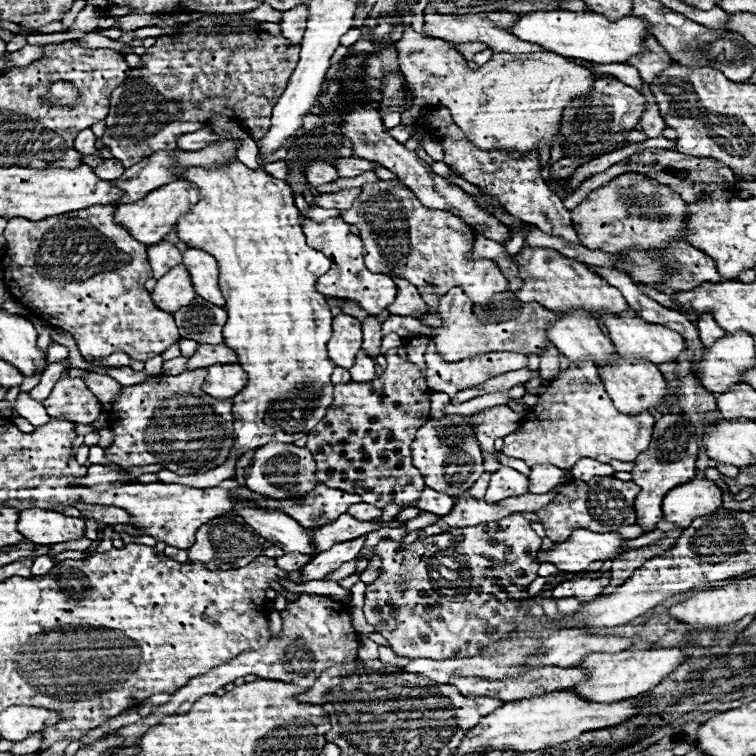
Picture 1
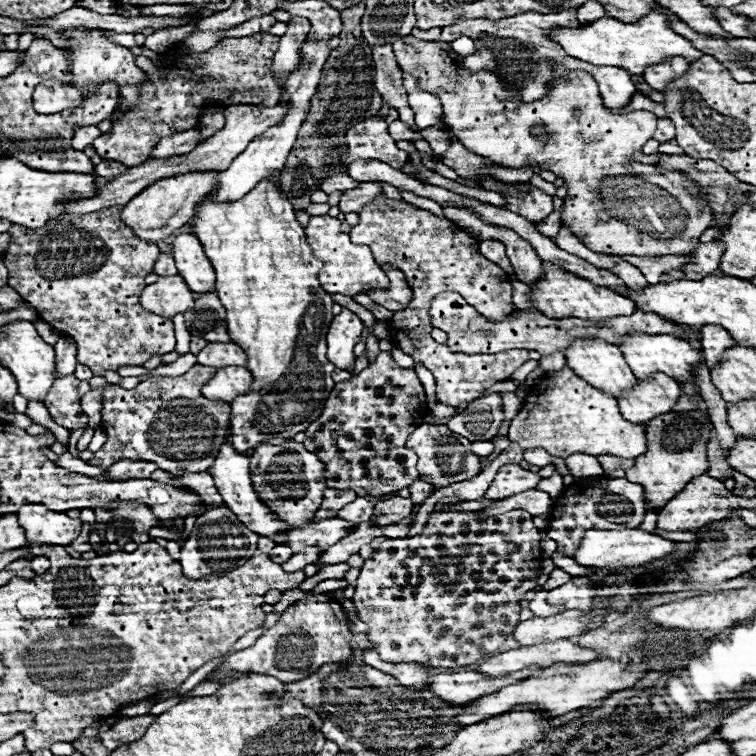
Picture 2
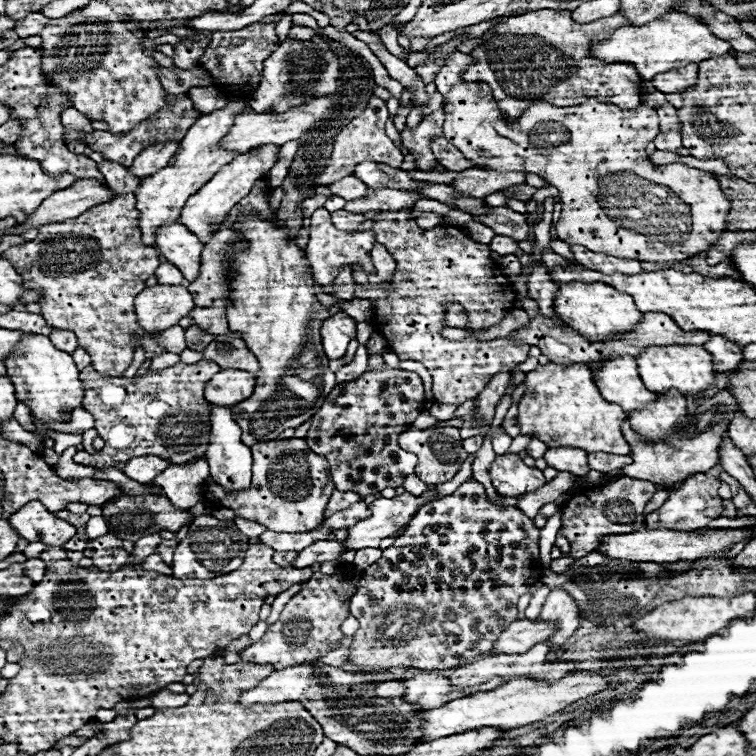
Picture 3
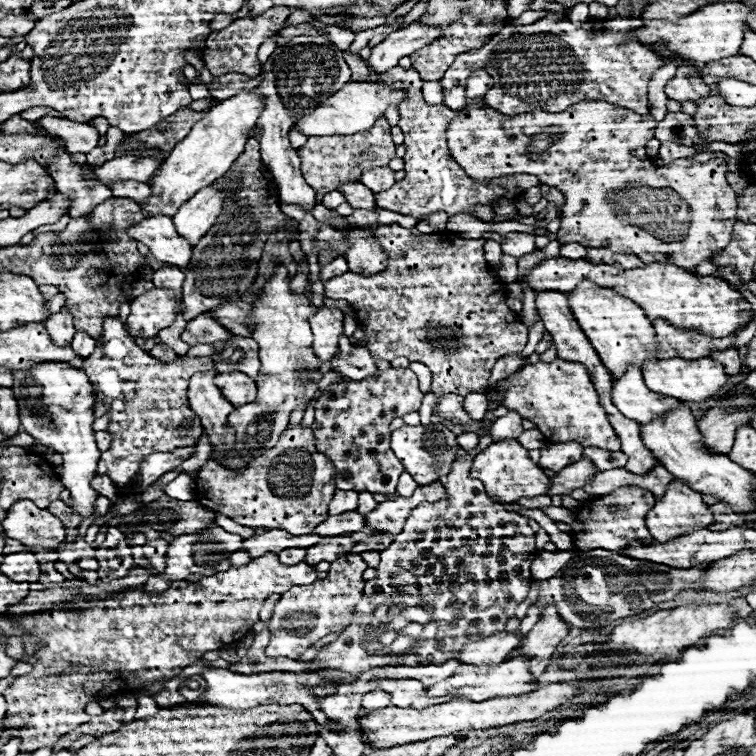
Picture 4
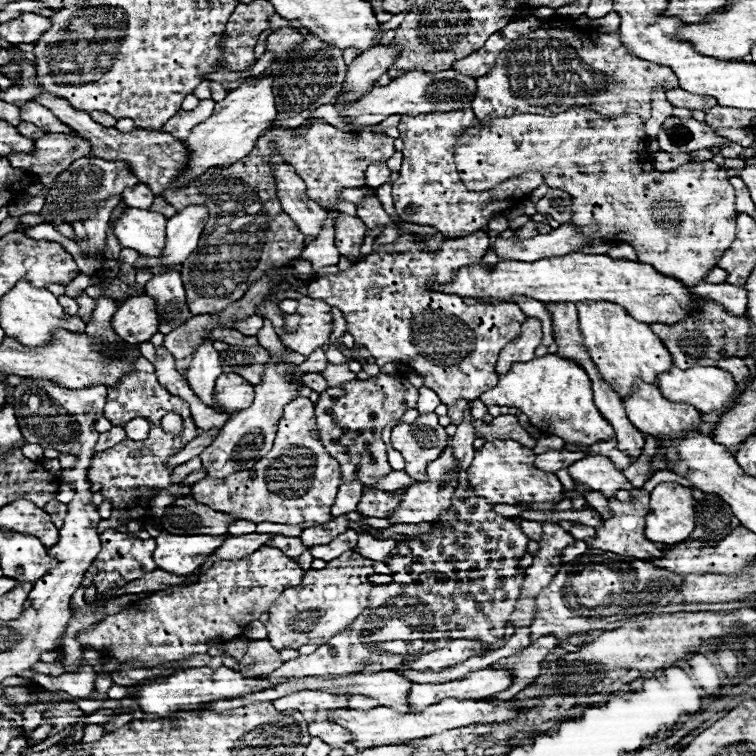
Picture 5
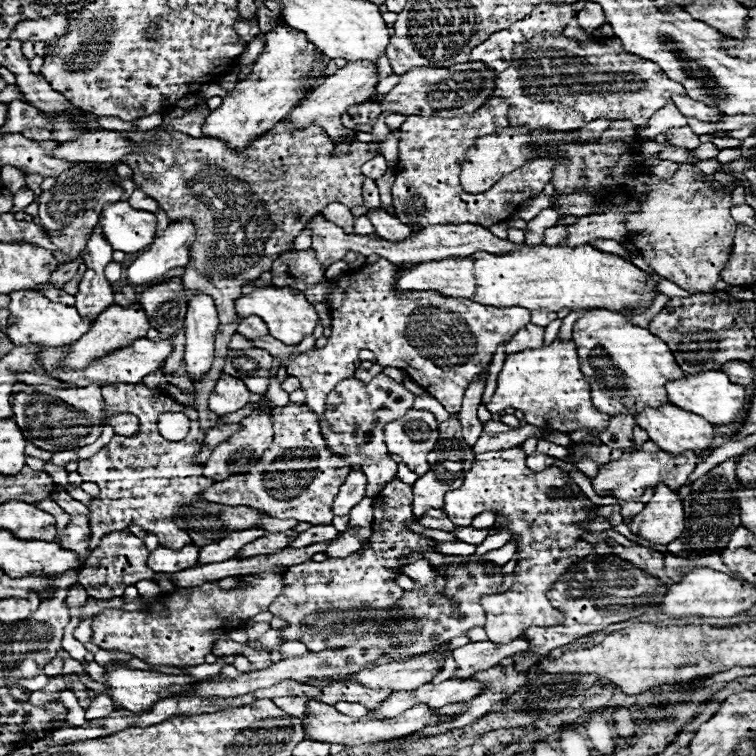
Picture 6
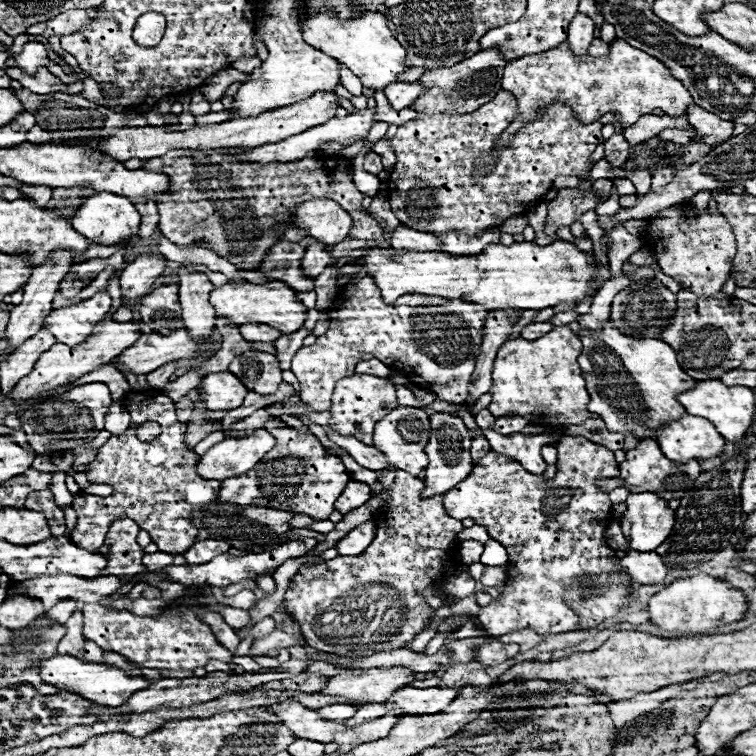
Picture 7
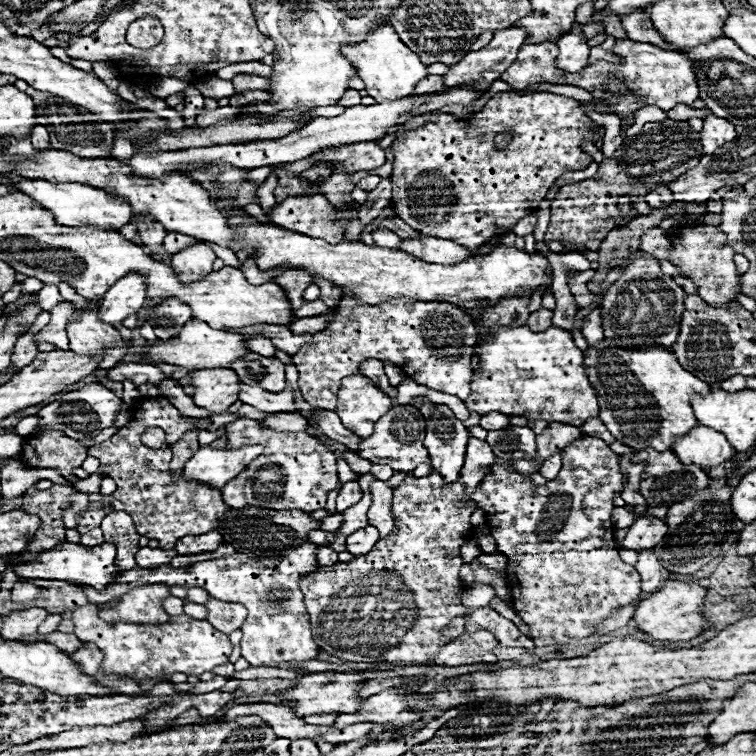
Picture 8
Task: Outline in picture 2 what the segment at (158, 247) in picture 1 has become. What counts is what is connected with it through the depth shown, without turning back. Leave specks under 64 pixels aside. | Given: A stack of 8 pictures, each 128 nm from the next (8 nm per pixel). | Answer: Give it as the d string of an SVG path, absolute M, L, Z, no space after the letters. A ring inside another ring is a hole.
M160 254L158 262L154 264L154 272L158 276L162 276L162 278L166 278L166 276L178 276L178 270L174 266L174 258L170 254Z

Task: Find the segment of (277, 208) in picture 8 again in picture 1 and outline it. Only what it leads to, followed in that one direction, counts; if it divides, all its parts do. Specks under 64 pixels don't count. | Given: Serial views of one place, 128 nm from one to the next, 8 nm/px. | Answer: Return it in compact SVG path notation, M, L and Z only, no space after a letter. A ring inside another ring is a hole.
M394 278L394 282L398 286L398 294L396 294L396 300L392 302L392 306L388 306L390 314L414 316L416 318L416 316L422 316L422 314L428 312L428 306L420 298L420 292L416 290L416 286L412 286L404 278Z

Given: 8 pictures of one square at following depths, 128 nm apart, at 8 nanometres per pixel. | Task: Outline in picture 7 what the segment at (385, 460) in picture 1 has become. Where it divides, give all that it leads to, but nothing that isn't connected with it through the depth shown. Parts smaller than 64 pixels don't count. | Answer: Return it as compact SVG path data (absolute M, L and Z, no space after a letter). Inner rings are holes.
M352 374L348 378L342 378L334 388L332 408L330 408L332 410L330 424L340 434L356 436L360 442L372 446L372 434L374 434L376 422L382 420L396 406L398 406L396 392L394 392L394 386L388 380L376 378L376 376L370 376L370 374Z

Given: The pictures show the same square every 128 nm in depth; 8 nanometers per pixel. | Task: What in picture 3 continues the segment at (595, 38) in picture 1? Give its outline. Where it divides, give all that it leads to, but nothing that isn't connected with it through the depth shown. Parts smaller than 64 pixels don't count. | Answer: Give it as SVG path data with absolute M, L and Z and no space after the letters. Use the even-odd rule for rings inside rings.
M670 12L646 26L622 26L608 40L596 42L592 46L592 56L604 62L628 62L634 64L644 80L652 80L656 74L666 70L676 70L690 62L702 62L704 58L724 56L730 52L730 42L714 38L708 24L684 12Z

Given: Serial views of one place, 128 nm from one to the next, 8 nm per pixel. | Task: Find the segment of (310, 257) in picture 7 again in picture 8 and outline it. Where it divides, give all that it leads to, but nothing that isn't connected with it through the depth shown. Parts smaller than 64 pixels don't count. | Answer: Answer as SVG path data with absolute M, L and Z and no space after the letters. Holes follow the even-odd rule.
M284 270L284 274L276 276L272 282L276 282L278 286L282 286L282 290L286 292L288 296L288 302L292 306L292 312L296 314L296 310L302 306L304 298L304 290L312 284L312 276L310 274L304 274L304 270Z

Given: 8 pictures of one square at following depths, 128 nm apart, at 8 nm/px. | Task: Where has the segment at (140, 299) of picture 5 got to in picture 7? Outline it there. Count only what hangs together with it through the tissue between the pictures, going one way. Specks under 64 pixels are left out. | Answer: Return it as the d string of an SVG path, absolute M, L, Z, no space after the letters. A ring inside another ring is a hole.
M108 314L106 320L98 322L94 328L94 334L80 346L76 348L68 348L64 344L54 344L50 350L46 350L38 360L36 366L32 368L32 372L24 378L20 378L20 382L12 388L10 402L12 404L22 404L30 398L40 396L42 392L50 392L50 390L58 390L60 386L68 386L72 382L76 382L80 376L96 370L98 366L104 366L108 362L112 362L116 356L120 356L128 346L132 346L136 342L136 338L140 336L140 326L138 322L114 322L112 316Z

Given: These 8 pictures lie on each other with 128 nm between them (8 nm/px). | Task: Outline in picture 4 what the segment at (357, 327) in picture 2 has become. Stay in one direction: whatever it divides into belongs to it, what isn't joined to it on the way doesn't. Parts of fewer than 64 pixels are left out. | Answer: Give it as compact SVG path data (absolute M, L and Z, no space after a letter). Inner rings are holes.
M320 306L316 308L316 314L310 318L310 326L314 332L312 352L328 362L338 352L338 336L342 336L342 312L338 308Z

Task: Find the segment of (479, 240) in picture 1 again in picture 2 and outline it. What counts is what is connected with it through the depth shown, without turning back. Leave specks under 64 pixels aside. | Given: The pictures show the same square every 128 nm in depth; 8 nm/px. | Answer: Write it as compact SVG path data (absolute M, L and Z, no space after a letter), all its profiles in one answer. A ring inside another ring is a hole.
M482 240L480 242L480 254L486 256L488 260L496 262L506 274L512 276L512 266L510 266L510 260L506 258L506 248L502 242L496 242L496 240ZM512 280L512 284L514 284L514 296L512 296L514 306L518 310L532 308L532 302L528 302L528 292L530 292L528 286L522 286L522 282L518 282L518 280Z

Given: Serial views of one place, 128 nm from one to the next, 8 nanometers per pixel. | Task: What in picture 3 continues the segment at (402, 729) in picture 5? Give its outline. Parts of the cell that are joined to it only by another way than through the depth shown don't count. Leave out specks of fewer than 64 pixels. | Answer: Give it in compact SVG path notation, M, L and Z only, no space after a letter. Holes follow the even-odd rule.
M570 672L552 684L542 684L542 682L528 680L528 678L514 678L494 690L456 698L444 706L440 706L438 710L416 712L416 716L422 718L422 724L418 726L422 730L420 742L432 742L442 736L452 736L452 734L458 734L464 730L476 730L482 726L510 730L510 728L520 728L526 724L542 722L546 716L562 712L572 702L588 698L604 688L608 688L608 680L604 678L604 674L596 674L596 672Z

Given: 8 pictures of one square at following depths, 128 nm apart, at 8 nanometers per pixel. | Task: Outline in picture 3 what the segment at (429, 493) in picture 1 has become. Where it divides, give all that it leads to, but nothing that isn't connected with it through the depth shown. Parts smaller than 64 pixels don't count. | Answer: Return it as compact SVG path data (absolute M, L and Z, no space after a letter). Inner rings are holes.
M414 474L404 480L404 488L406 488L406 492L410 492L410 494L424 494L424 492L428 490L428 486L426 486L424 482L420 482Z

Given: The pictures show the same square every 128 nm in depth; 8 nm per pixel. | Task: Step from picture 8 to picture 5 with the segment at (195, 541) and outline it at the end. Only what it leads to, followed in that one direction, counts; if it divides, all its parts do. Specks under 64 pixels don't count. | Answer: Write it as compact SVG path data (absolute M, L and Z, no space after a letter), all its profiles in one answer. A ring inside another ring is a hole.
M244 534L244 536L228 536L222 546L218 546L214 550L214 556L220 560L234 560L234 558L244 558L248 554L252 554L254 550L262 548L272 534Z

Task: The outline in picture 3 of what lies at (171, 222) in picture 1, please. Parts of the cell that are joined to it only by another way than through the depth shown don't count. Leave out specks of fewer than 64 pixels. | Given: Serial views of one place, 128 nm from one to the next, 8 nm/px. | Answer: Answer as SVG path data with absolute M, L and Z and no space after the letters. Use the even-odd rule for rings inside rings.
M230 98L226 100L226 106L220 110L214 110L210 114L202 114L188 134L180 140L180 150L172 156L170 164L164 170L158 170L156 174L142 180L140 190L136 190L136 208L140 210L140 228L142 228L142 242L146 246L154 244L154 232L158 226L166 222L174 222L180 218L180 212L184 208L184 202L200 190L206 182L212 180L212 176L222 170L232 158L236 158L236 152L228 152L220 146L224 134L228 134L228 128L232 128L232 122L240 110L246 108L244 98Z

